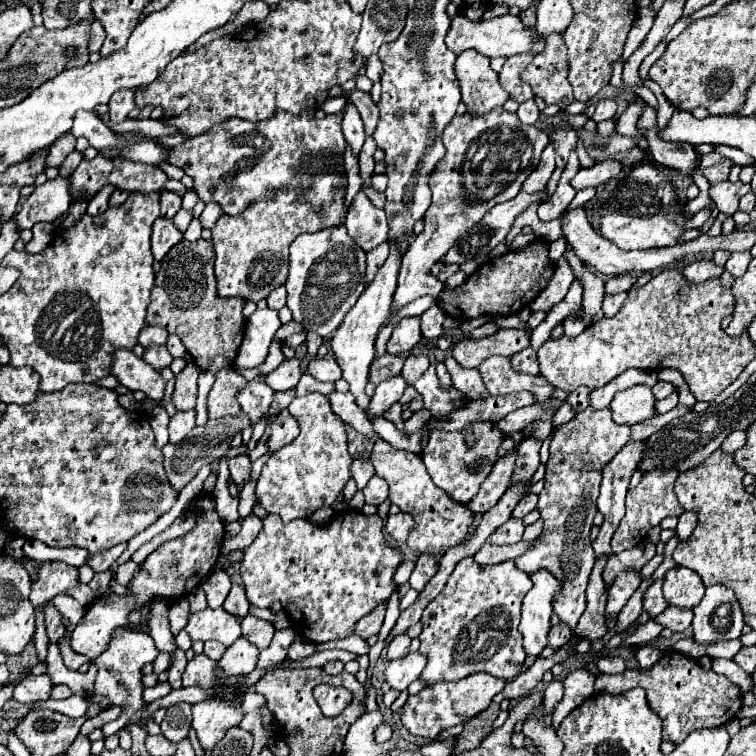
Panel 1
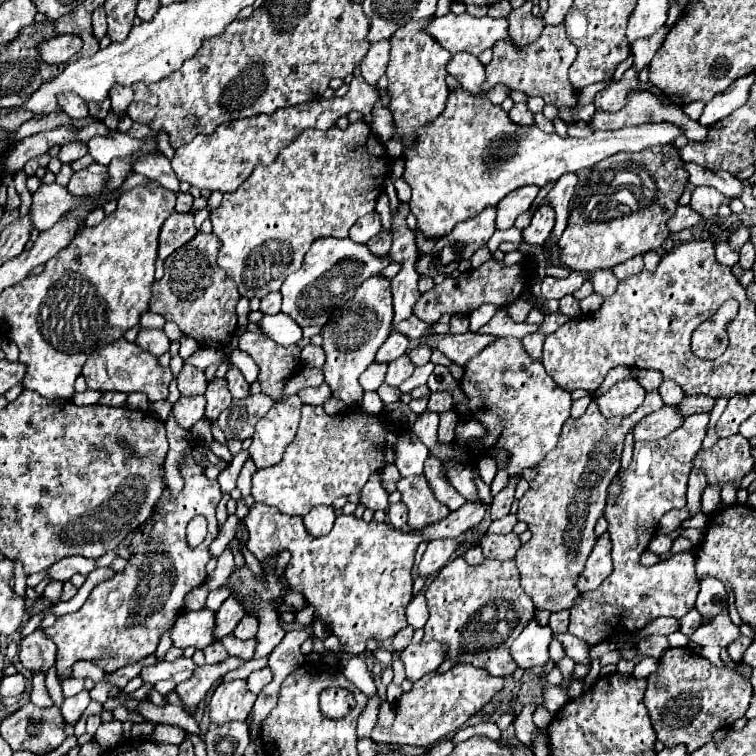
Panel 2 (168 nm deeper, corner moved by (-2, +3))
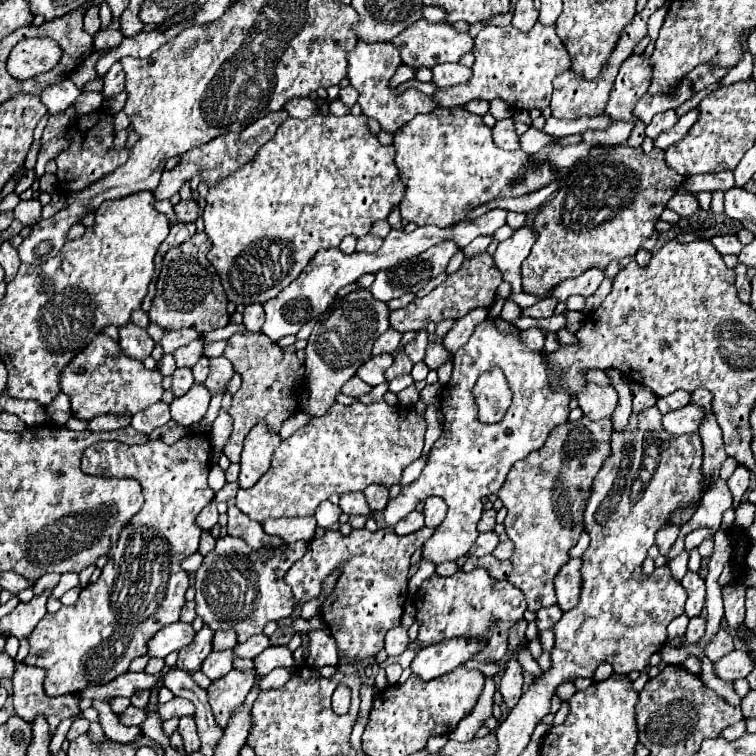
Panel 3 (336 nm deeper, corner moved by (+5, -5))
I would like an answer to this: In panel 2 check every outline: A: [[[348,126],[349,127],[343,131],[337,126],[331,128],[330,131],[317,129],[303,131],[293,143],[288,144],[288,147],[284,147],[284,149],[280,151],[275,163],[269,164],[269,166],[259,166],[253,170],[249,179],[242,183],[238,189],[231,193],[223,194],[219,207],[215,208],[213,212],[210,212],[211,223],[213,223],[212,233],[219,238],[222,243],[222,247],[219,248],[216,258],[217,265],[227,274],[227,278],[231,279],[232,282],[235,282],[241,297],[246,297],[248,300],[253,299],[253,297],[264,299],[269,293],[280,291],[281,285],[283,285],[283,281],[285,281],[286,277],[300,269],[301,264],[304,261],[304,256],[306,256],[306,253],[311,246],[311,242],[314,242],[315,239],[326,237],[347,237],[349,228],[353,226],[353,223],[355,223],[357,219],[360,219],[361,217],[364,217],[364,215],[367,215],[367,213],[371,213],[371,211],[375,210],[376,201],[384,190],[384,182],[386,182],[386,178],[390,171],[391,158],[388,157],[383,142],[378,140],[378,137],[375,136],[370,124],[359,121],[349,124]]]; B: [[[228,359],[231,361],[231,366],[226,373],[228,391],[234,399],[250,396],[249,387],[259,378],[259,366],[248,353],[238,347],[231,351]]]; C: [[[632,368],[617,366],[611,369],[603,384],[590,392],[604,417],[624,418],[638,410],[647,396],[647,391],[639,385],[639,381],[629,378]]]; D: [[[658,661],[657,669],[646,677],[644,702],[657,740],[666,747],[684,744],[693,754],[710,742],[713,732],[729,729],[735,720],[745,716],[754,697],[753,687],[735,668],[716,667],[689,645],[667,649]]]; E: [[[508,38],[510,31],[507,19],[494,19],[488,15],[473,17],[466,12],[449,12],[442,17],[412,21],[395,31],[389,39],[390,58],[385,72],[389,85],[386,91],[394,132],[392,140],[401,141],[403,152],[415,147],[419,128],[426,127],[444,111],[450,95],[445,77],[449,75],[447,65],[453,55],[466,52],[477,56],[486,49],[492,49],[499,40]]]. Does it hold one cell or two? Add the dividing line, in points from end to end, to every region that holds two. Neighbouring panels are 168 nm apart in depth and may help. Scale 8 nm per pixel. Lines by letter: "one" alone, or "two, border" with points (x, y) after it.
A: one
B: two, border (231, 364), (240, 371), (244, 380), (249, 385)
C: two, border (628, 378), (617, 380), (606, 391), (593, 398)
D: one
E: two, border (431, 19), (423, 28), (453, 54)

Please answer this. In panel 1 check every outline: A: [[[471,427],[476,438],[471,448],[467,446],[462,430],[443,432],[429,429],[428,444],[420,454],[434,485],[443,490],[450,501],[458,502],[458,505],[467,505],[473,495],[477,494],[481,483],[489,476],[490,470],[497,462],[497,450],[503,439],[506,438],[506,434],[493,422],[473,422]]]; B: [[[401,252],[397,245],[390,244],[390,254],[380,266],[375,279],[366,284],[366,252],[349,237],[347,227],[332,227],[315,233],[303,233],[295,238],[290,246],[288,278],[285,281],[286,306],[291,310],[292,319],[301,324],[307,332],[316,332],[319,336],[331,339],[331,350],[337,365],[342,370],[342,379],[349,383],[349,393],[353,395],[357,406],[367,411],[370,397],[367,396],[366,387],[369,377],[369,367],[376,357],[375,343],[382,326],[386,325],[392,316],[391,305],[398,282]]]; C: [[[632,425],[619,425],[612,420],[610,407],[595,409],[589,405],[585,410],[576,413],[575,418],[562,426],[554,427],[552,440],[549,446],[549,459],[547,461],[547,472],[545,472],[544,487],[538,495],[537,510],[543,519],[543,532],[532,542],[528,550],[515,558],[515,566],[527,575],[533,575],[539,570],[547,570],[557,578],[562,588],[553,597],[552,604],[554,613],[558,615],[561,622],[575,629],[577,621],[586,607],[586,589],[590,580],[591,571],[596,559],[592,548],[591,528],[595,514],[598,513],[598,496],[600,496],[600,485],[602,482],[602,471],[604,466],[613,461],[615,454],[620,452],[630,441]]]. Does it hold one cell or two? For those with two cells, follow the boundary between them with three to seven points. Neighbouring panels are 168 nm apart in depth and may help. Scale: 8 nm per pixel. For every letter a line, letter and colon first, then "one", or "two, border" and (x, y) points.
A: one
B: two, border (367, 285), (331, 333), (330, 337)
C: one

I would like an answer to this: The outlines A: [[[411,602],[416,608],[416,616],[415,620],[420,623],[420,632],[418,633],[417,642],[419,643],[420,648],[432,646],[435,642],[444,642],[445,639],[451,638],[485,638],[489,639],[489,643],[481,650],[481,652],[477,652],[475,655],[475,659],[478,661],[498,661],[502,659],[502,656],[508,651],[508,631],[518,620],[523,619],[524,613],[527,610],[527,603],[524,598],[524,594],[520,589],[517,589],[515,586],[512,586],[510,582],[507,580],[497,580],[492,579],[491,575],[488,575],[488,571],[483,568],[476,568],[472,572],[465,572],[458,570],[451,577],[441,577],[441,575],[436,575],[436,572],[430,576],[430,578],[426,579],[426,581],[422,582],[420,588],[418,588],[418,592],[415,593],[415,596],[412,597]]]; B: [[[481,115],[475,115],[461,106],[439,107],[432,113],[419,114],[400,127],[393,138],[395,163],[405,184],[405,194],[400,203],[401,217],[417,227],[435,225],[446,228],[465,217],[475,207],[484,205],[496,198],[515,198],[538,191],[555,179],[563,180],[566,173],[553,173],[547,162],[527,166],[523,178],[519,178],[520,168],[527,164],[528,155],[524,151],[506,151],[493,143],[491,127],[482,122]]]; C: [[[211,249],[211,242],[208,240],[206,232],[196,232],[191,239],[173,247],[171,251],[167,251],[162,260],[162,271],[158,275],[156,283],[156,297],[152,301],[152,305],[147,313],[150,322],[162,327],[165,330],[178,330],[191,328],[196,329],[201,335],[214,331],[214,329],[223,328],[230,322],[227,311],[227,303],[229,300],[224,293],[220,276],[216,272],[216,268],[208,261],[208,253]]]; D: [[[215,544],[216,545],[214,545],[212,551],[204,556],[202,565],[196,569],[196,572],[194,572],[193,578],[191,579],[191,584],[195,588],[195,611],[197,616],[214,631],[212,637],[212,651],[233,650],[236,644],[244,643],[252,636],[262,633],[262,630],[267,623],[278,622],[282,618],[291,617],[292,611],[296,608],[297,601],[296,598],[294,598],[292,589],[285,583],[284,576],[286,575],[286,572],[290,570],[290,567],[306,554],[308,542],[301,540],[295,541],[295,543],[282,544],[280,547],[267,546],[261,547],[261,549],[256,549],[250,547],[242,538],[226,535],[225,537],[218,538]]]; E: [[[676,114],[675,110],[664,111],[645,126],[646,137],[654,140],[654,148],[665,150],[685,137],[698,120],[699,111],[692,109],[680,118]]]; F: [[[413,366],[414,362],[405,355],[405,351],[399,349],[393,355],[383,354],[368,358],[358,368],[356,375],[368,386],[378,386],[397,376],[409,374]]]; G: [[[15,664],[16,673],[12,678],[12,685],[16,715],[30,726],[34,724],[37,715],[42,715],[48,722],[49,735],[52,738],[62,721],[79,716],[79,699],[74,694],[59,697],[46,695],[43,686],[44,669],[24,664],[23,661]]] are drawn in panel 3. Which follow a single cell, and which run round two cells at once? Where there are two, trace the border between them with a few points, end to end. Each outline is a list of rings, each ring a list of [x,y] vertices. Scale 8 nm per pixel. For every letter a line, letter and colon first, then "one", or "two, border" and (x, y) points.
A: one
B: one
C: one
D: two, border (214, 631), (231, 629), (235, 633), (237, 643)
E: two, border (679, 118), (670, 127), (662, 130), (654, 139)
F: two, border (393, 355), (392, 363), (384, 372), (384, 377), (387, 380)
G: one

